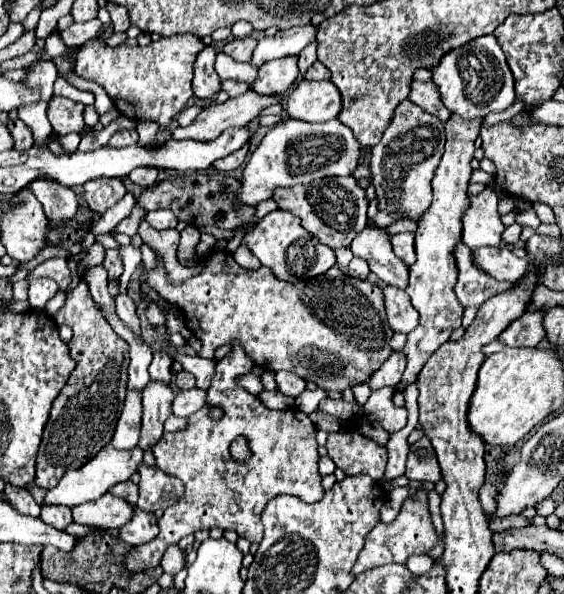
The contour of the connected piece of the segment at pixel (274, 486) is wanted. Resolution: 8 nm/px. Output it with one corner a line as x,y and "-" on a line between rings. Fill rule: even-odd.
231,343
231,353
225,355
223,359
217,359
215,363
215,375
211,379
211,387
207,389
207,405
201,407
197,413
189,417
189,427
185,431
177,433
165,433
153,447
155,463
159,469
163,469
167,475
177,477
185,485
185,495
171,507
165,509
163,517
159,519
159,535
141,545
133,547
125,559
125,565
129,571
145,571
151,567
157,567
161,563
161,555
167,545
177,543
181,537
191,535
199,529
211,529
211,527
221,527
221,529
231,529
237,531
237,535
249,539
251,543
261,543
263,539
263,523
261,523
261,511
269,503
269,499
275,499
277,495
295,495
305,503
315,503
319,501
325,491
321,487
321,475
317,471
317,441
315,441
315,425
311,419
301,413
299,409
287,409
287,411
271,411
267,409
255,395
245,391
239,383
237,377
243,373
249,373
255,367
255,363
245,355
245,349
241,343
-
217,405
223,409
223,417
219,421
209,419
209,407
-
237,437
247,437
251,457
247,461
237,461
229,453
229,445

